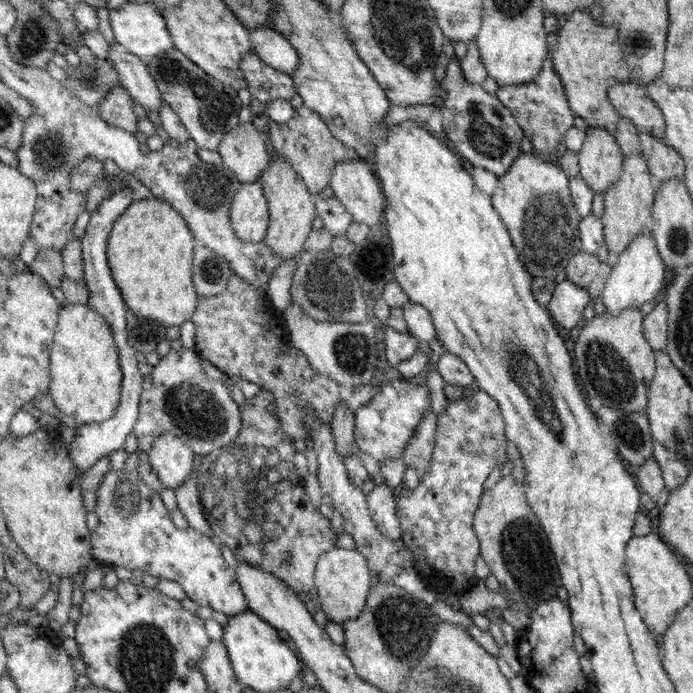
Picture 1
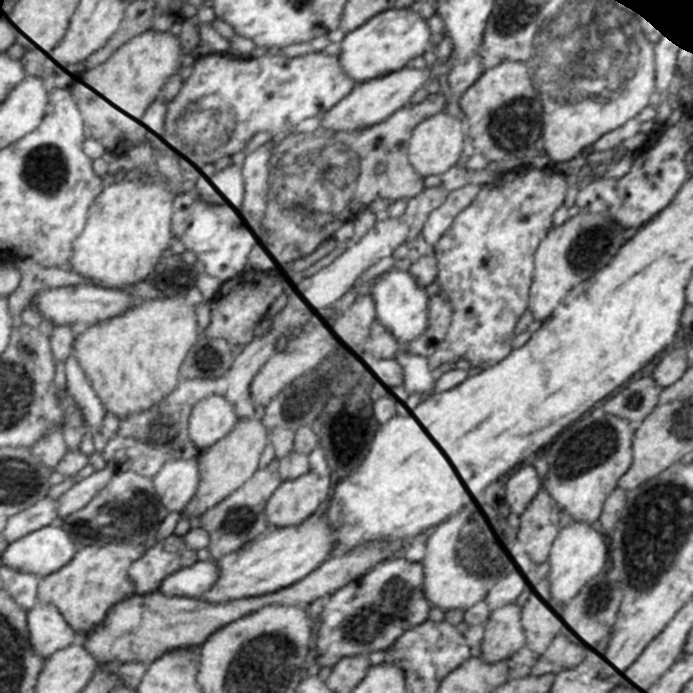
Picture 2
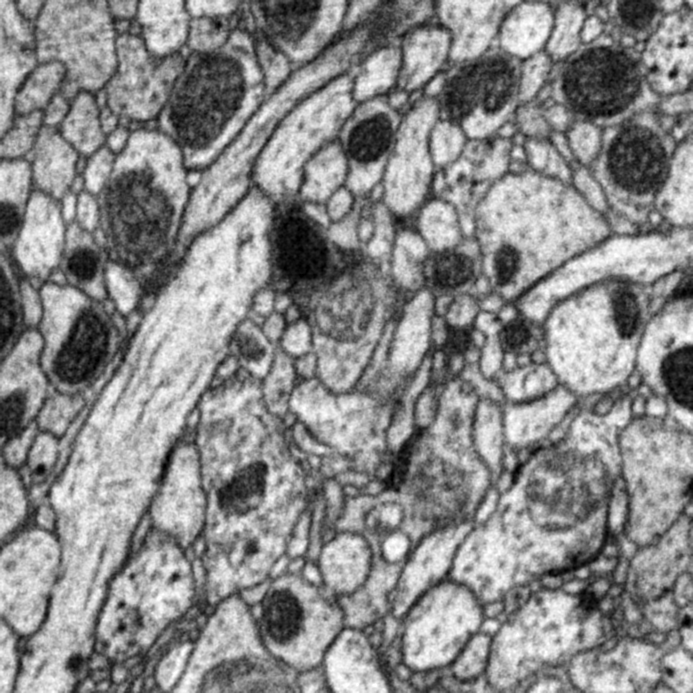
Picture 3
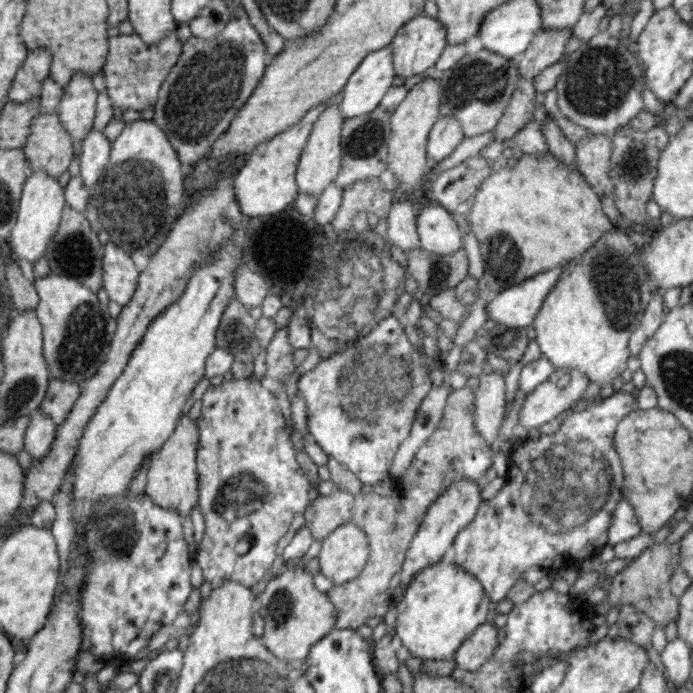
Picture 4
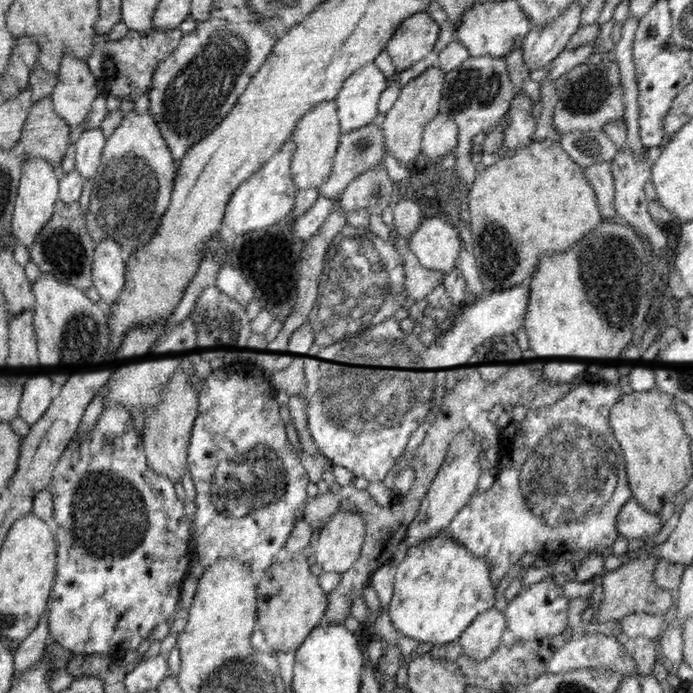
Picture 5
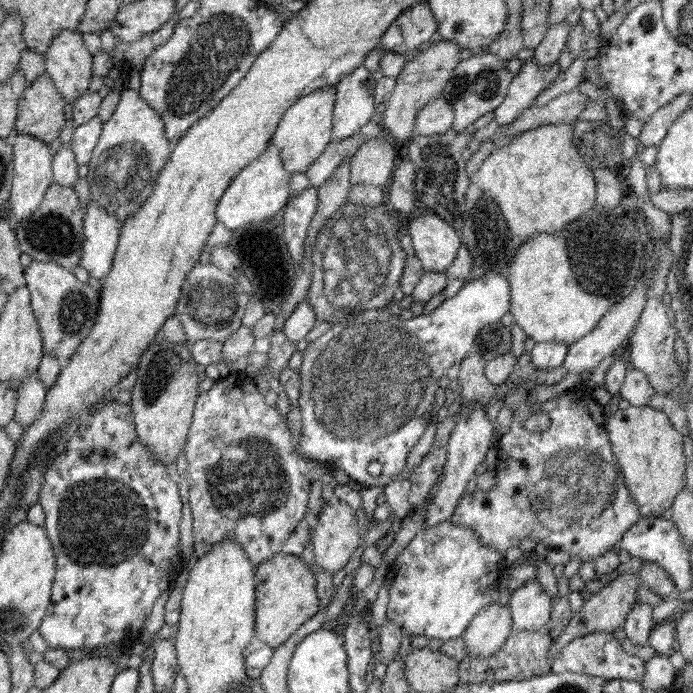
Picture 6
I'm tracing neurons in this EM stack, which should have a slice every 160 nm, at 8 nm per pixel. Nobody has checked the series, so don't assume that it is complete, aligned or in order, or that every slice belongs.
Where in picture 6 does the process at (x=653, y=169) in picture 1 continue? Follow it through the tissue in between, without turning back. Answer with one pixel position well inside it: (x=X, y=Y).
(x=0, y=113)

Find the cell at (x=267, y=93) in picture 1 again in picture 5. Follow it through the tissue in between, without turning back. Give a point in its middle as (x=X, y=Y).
(x=415, y=38)

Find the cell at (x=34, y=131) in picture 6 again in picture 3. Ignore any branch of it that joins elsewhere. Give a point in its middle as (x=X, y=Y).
(x=55, y=166)

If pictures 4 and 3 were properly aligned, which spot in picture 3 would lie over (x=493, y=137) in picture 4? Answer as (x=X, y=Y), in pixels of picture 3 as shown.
(x=493, y=137)

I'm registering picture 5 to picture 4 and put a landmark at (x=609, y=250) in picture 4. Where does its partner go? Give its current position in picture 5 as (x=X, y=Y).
(x=609, y=257)

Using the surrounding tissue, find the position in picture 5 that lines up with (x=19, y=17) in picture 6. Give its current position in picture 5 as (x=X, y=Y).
(x=19, y=20)

